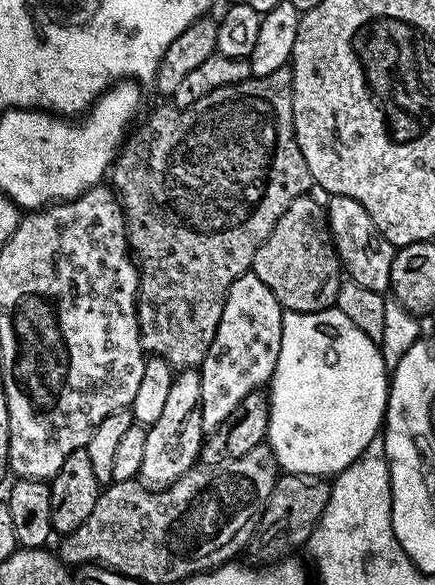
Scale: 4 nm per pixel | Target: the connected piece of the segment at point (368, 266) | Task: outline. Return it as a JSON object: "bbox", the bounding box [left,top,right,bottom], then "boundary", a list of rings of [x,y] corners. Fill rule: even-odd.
{"bbox":[327,196,395,294],"boundary":[[[330,196],[327,201],[329,229],[333,236],[333,246],[341,260],[342,270],[347,274],[348,280],[354,281],[370,291],[384,294],[389,287],[391,279],[391,263],[395,246],[388,241],[375,227],[371,215],[350,197]]]}

